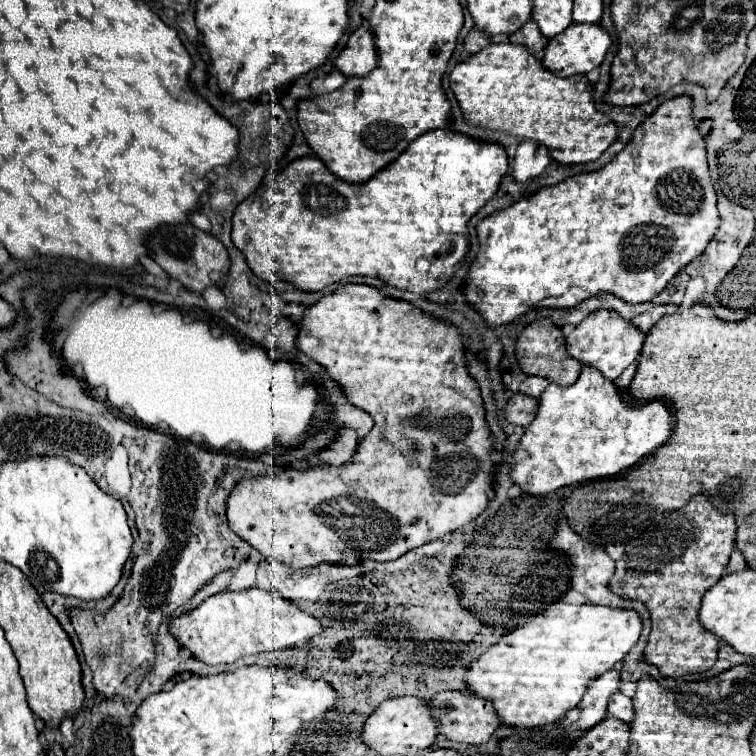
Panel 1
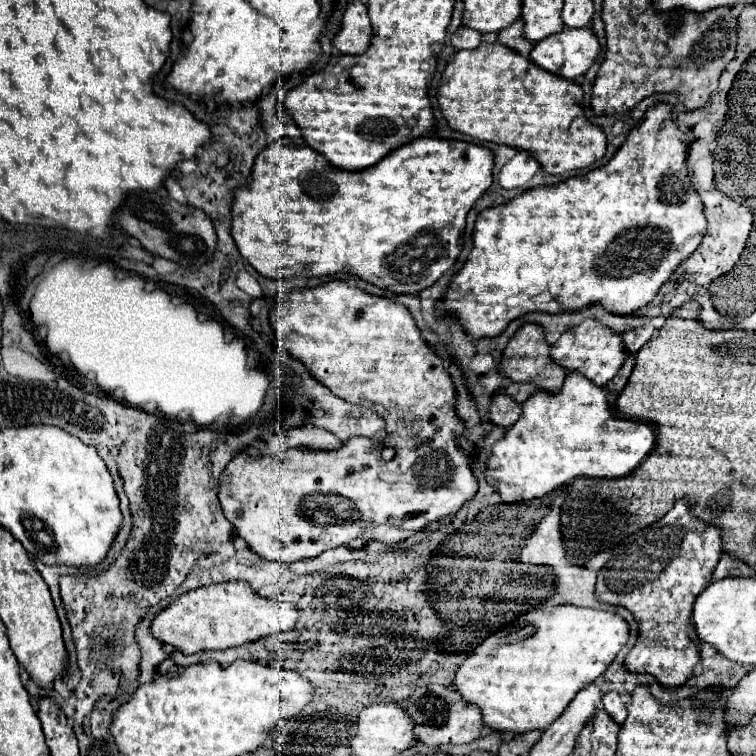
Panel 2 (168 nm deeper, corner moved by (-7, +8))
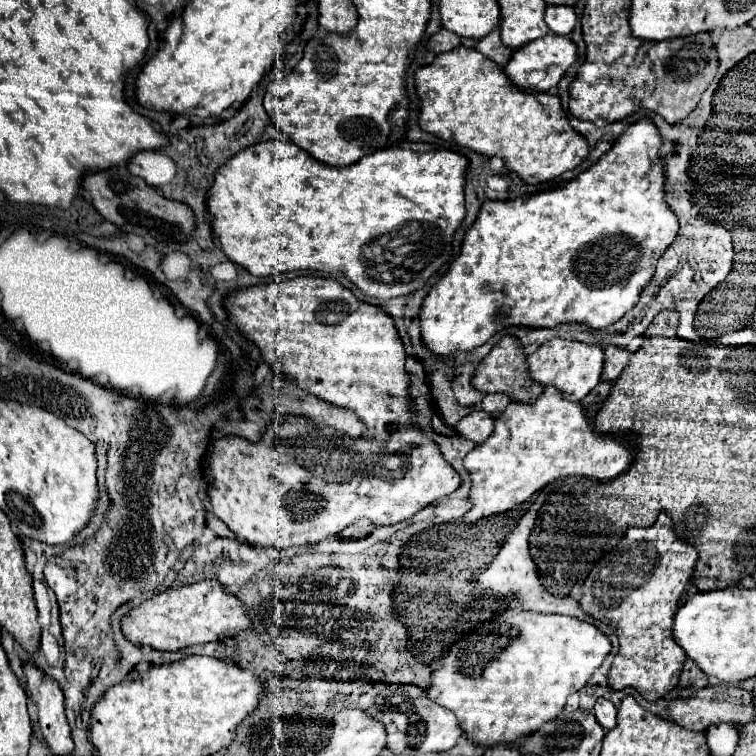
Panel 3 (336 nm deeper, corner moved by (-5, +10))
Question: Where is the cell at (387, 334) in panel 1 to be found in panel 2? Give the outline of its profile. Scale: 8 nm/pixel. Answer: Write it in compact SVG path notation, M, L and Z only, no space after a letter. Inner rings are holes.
M330 280L322 286L316 288L302 288L302 290L292 290L292 292L284 292L282 296L277 296L276 301L270 310L270 326L273 329L275 340L278 344L276 349L284 349L288 354L292 354L292 358L300 360L308 372L320 382L324 384L334 396L348 400L352 404L358 406L366 406L370 410L374 410L384 422L386 422L386 440L384 442L374 442L370 438L352 438L346 440L340 448L336 450L306 450L306 448L290 448L282 454L276 456L248 456L248 454L238 454L236 458L232 458L228 462L228 466L224 468L222 476L220 476L220 490L218 490L218 500L220 506L224 510L224 516L232 522L234 526L234 534L238 534L240 538L246 540L246 544L260 556L268 558L268 560L278 560L278 562L298 562L304 558L312 558L322 554L324 550L336 548L336 546L344 546L350 540L356 538L364 538L366 542L370 540L378 540L382 544L396 544L408 536L412 536L414 532L422 530L426 524L436 522L444 516L452 516L454 512L460 510L460 506L464 502L468 502L476 490L478 490L478 482L470 470L470 460L474 450L468 448L458 448L456 438L464 434L464 422L456 416L454 412L454 402L456 402L456 394L454 394L454 386L452 380L448 376L448 372L442 368L442 360L430 350L430 346L420 338L420 330L416 328L412 314L408 312L408 308L404 308L402 304L396 304L390 298L378 298L372 294L366 294L358 288L352 288L348 282L342 280ZM384 448L392 448L394 450L394 460L384 460L382 458L382 450Z

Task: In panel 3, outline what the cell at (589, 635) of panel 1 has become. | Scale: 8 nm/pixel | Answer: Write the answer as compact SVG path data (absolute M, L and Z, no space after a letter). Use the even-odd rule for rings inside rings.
M502 612L450 646L450 652L442 658L438 668L432 670L428 696L440 706L450 708L458 716L462 730L478 744L494 746L516 742L554 720L562 712L566 698L586 686L610 650L610 636L590 622L562 614Z

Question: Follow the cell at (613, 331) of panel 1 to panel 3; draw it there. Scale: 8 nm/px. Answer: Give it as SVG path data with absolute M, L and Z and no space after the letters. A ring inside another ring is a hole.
M552 338L528 356L530 376L542 386L556 386L570 400L582 400L602 378L604 372L604 348L598 344L586 344L578 340Z

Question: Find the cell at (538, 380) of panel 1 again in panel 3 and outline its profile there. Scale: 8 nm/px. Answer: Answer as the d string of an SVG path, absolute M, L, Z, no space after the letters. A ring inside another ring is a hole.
M486 394L482 400L482 410L498 416L502 410L506 410L508 404L510 404L510 398L504 394Z

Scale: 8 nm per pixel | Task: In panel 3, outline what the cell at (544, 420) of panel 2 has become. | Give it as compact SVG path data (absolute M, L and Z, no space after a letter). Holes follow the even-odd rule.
M546 386L534 404L510 402L498 416L492 436L464 458L464 466L472 478L472 508L464 516L464 522L506 512L564 476L612 480L630 468L634 450L636 440L596 432L586 418L582 402L570 402L558 388Z

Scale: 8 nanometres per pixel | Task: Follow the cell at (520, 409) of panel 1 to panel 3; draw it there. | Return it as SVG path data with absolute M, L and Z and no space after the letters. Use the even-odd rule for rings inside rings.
M476 410L476 412L468 414L466 418L462 418L454 428L460 436L466 436L480 444L494 432L494 422L496 422L494 416L490 416L484 410Z

